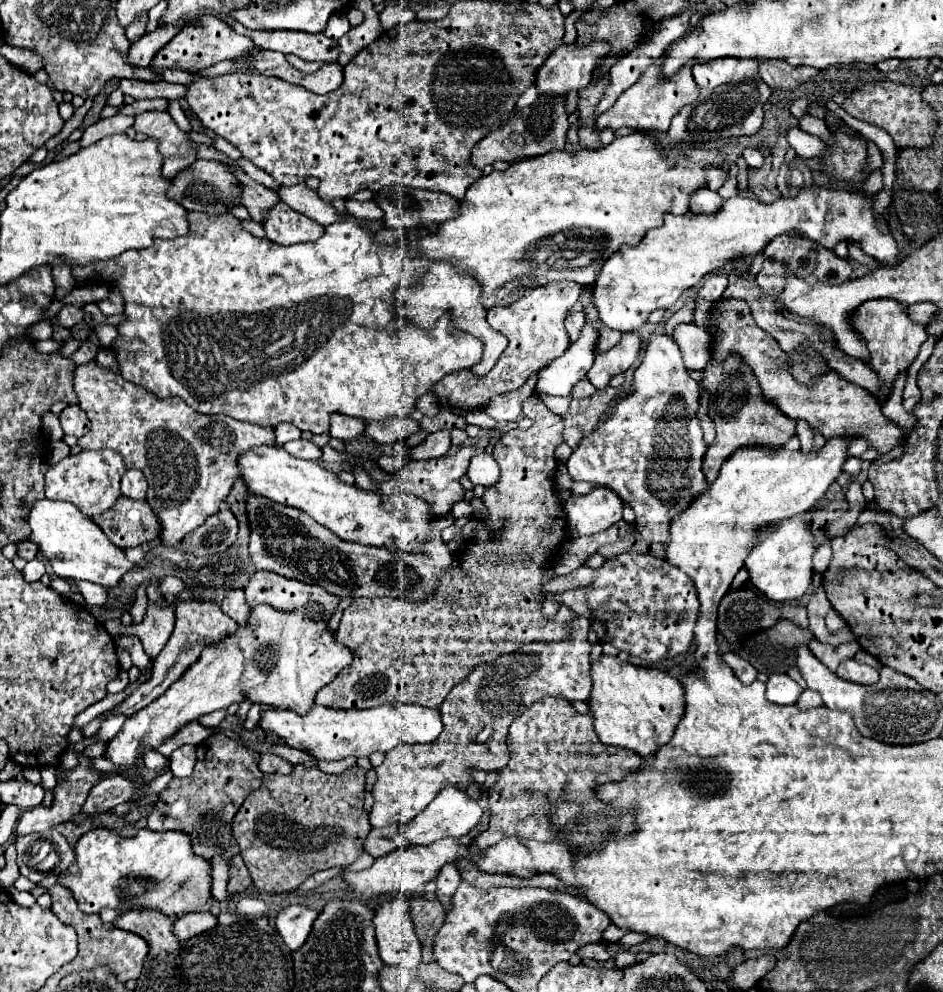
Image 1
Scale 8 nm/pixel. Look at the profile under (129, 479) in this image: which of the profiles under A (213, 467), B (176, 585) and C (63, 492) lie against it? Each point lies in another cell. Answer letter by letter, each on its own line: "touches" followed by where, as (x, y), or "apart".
A: touches (145, 479)
B: apart
C: touches (120, 482)

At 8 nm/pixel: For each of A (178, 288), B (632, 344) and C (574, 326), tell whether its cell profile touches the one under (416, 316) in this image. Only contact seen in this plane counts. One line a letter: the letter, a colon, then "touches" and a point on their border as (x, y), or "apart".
A: touches (445, 313)
B: apart
C: apart

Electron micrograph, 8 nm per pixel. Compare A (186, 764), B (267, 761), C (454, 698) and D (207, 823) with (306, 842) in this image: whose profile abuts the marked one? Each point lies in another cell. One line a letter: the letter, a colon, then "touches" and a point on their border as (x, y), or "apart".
A: apart
B: touches (280, 774)
C: touches (369, 822)
D: touches (243, 802)

